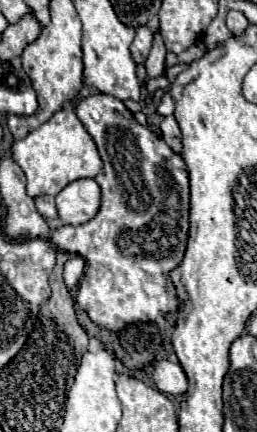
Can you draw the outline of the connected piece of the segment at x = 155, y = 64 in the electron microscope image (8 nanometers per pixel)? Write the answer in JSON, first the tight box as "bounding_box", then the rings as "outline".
{"bounding_box":[146,33,166,79],"outline":[[[160,33],[154,37],[154,45],[152,45],[152,51],[146,59],[146,71],[148,71],[148,77],[150,79],[156,79],[164,73],[164,59],[166,59],[166,47],[164,47],[164,41],[160,37]]]}

